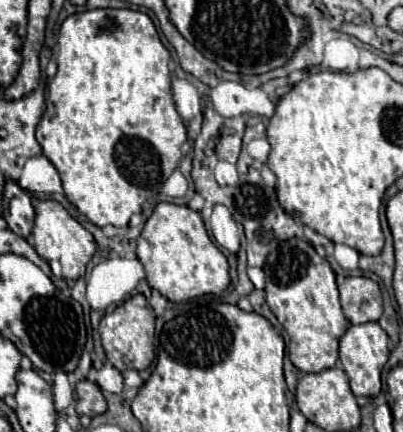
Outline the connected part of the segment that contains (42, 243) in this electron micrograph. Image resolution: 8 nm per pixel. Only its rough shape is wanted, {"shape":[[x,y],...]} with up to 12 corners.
{"shape":[[41,200],[33,240],[61,280],[85,274],[95,240],[55,200]]}

